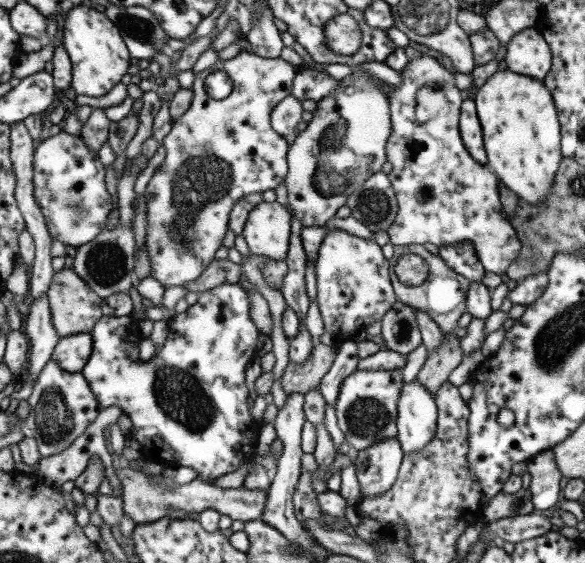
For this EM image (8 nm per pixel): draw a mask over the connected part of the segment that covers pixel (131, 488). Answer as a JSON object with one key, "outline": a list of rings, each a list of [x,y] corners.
{"outline":[[[123,464],[112,465],[112,472],[120,481],[123,512],[136,525],[154,523],[162,517],[169,519],[167,509],[184,511],[188,516],[192,513],[202,513],[205,509],[213,509],[220,515],[228,516],[231,520],[242,521],[245,524],[257,522],[262,516],[266,491],[249,491],[243,488],[222,489],[204,483],[198,478],[176,488],[166,488],[164,484],[156,484],[146,478],[146,474],[124,468]]]}

